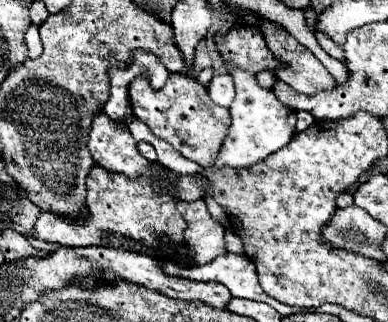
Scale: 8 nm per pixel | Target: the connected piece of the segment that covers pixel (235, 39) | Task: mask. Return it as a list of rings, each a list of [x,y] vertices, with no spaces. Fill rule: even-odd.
[[[238,26],[238,30],[224,30],[218,34],[216,44],[224,62],[234,62],[252,74],[262,70],[276,70],[282,66],[282,60],[272,54],[258,28]]]

